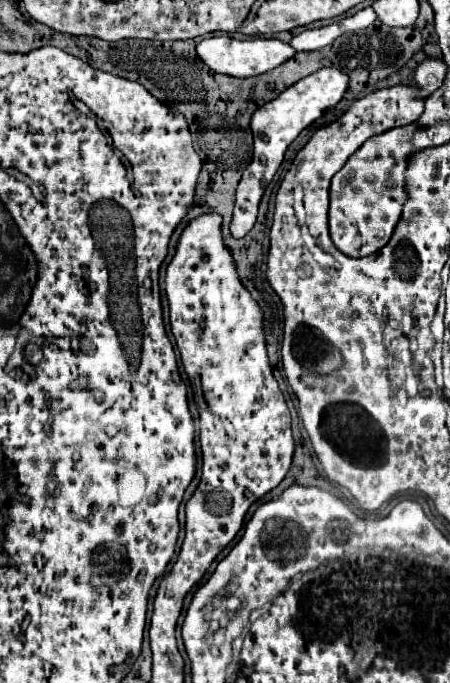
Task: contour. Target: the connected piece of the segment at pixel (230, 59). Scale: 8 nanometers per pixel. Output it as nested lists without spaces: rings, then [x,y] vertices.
[[[222,35],[222,37],[210,37],[200,41],[196,47],[196,53],[216,73],[230,75],[230,77],[254,77],[254,75],[272,71],[274,67],[292,59],[296,51],[292,51],[292,47],[280,39],[264,39],[264,37],[234,39],[234,37]]]

